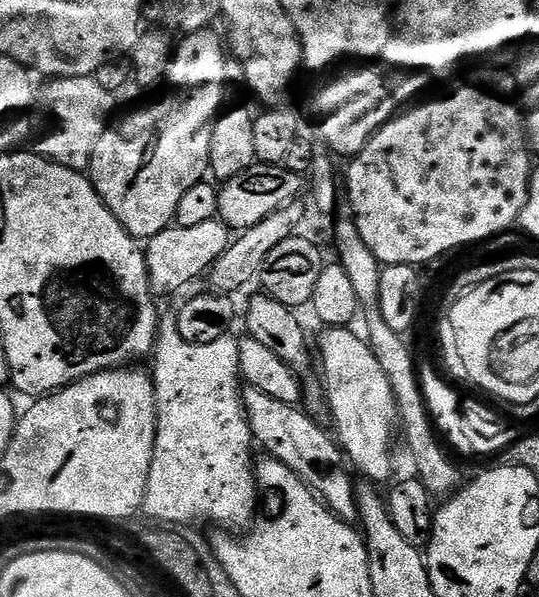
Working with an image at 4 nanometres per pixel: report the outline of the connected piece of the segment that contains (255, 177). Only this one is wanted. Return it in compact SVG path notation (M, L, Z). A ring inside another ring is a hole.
M256 163L241 174L222 181L217 198L218 219L240 234L299 198L303 192L303 182L305 186L304 177L300 173L290 172L286 166Z

